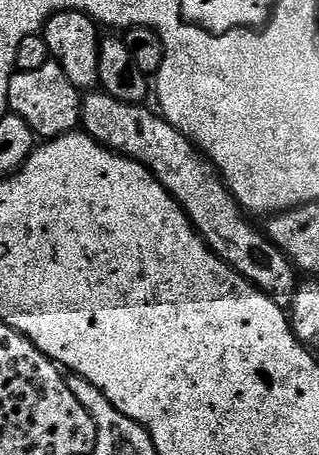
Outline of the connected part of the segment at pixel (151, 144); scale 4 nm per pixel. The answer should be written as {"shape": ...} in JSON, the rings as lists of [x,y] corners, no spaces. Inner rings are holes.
{"shape":[[[94,89],[82,100],[81,130],[91,135],[103,147],[125,155],[144,165],[164,185],[185,211],[195,231],[210,246],[215,255],[220,256],[258,290],[272,299],[289,300],[296,286],[295,268],[289,259],[275,247],[261,230],[258,231],[242,219],[237,199],[230,194],[221,175],[213,163],[190,142],[184,133],[180,133],[157,110],[136,103],[125,103],[116,97],[107,95],[101,89]]]}

